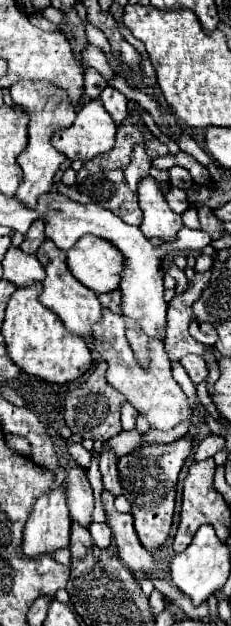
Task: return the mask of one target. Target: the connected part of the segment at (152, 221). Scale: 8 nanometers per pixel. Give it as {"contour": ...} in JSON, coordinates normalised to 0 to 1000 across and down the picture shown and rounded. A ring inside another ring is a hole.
{"contour":[[[619,283],[593,296],[602,331],[619,334],[619,356],[610,369],[628,379],[758,379],[766,369],[792,363],[784,343],[749,340],[697,308],[680,289],[662,283]]]}

